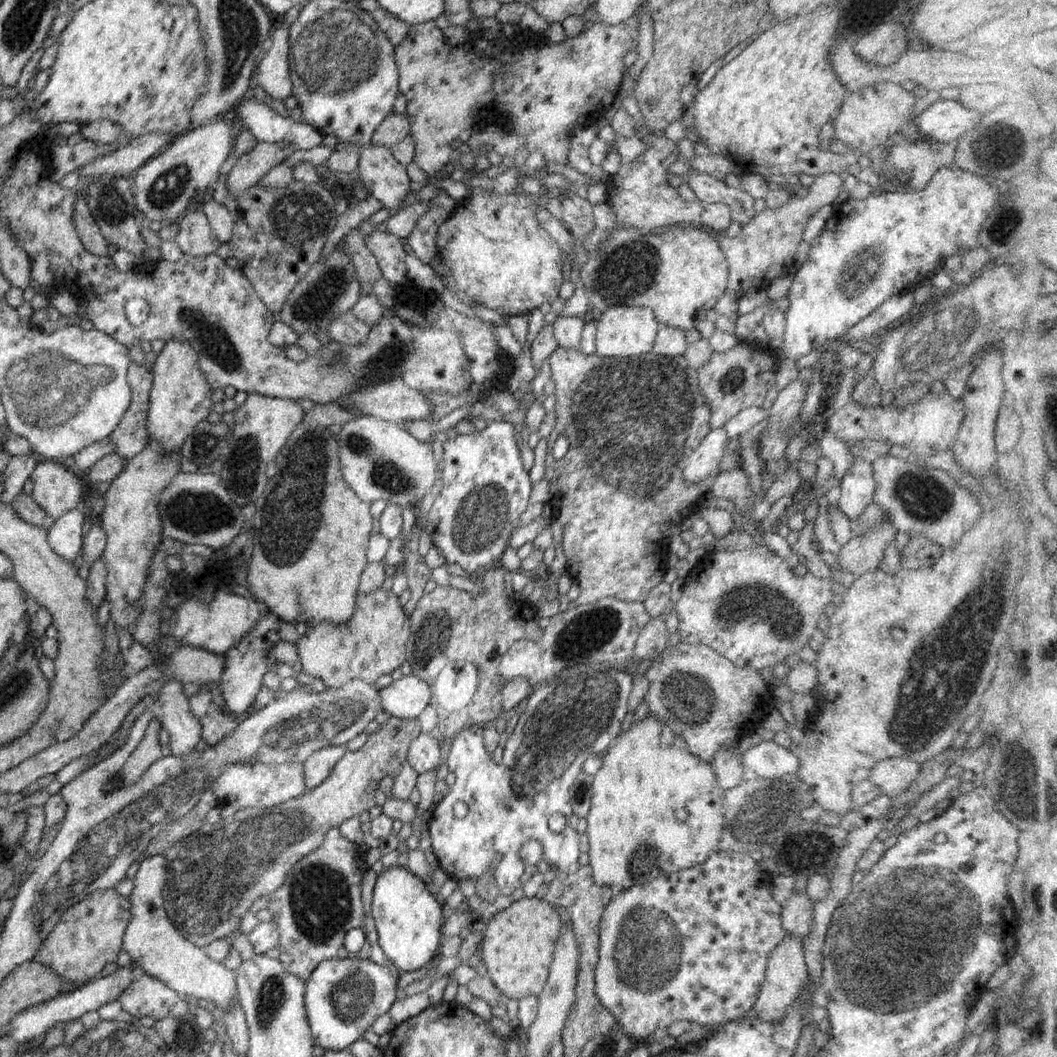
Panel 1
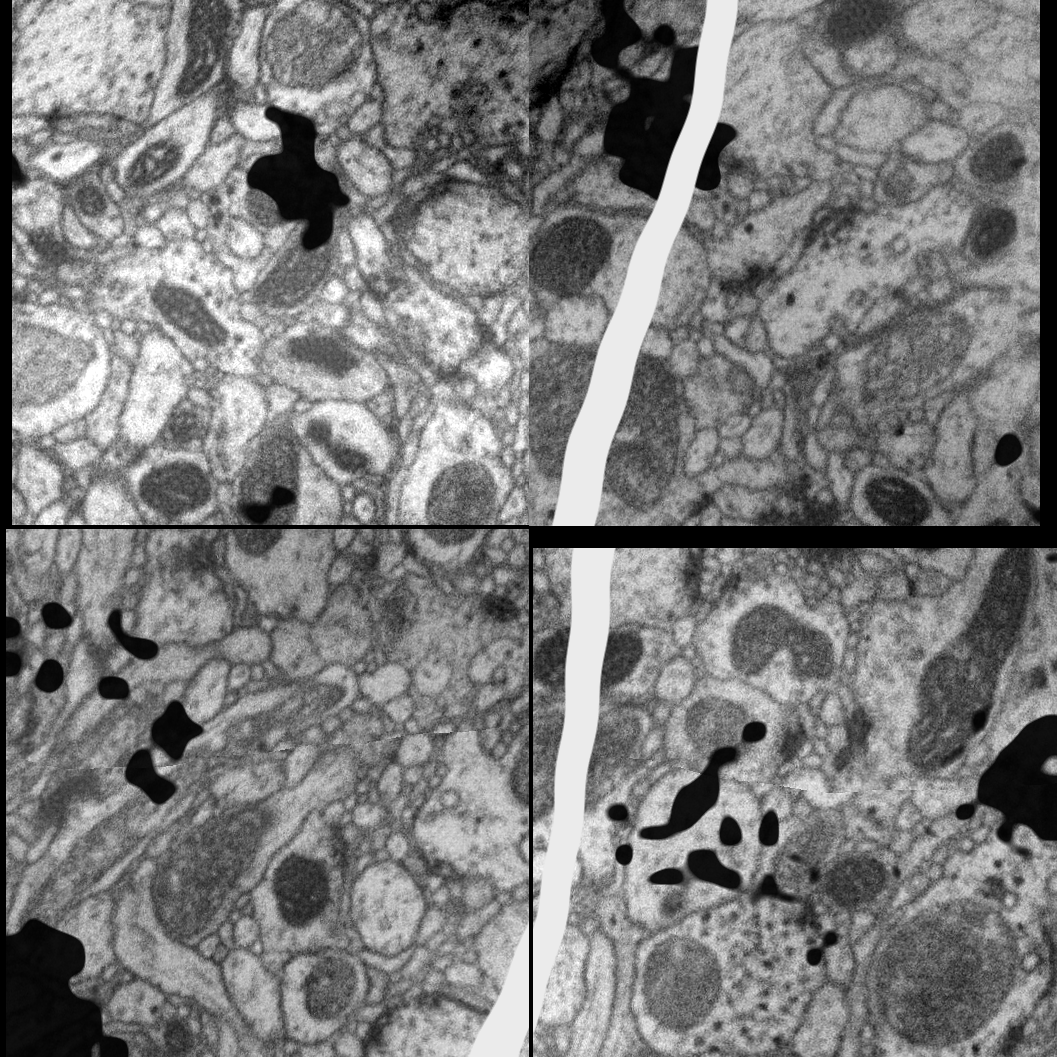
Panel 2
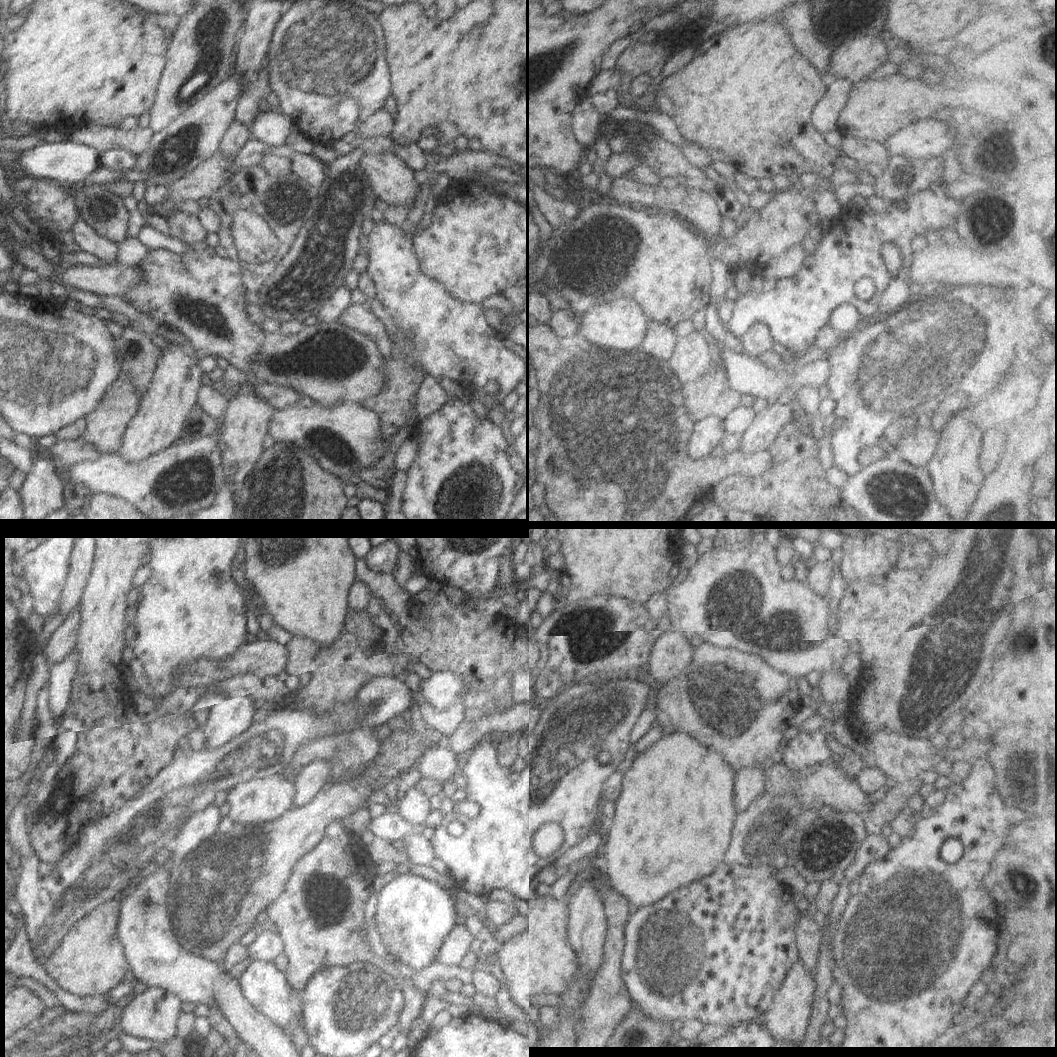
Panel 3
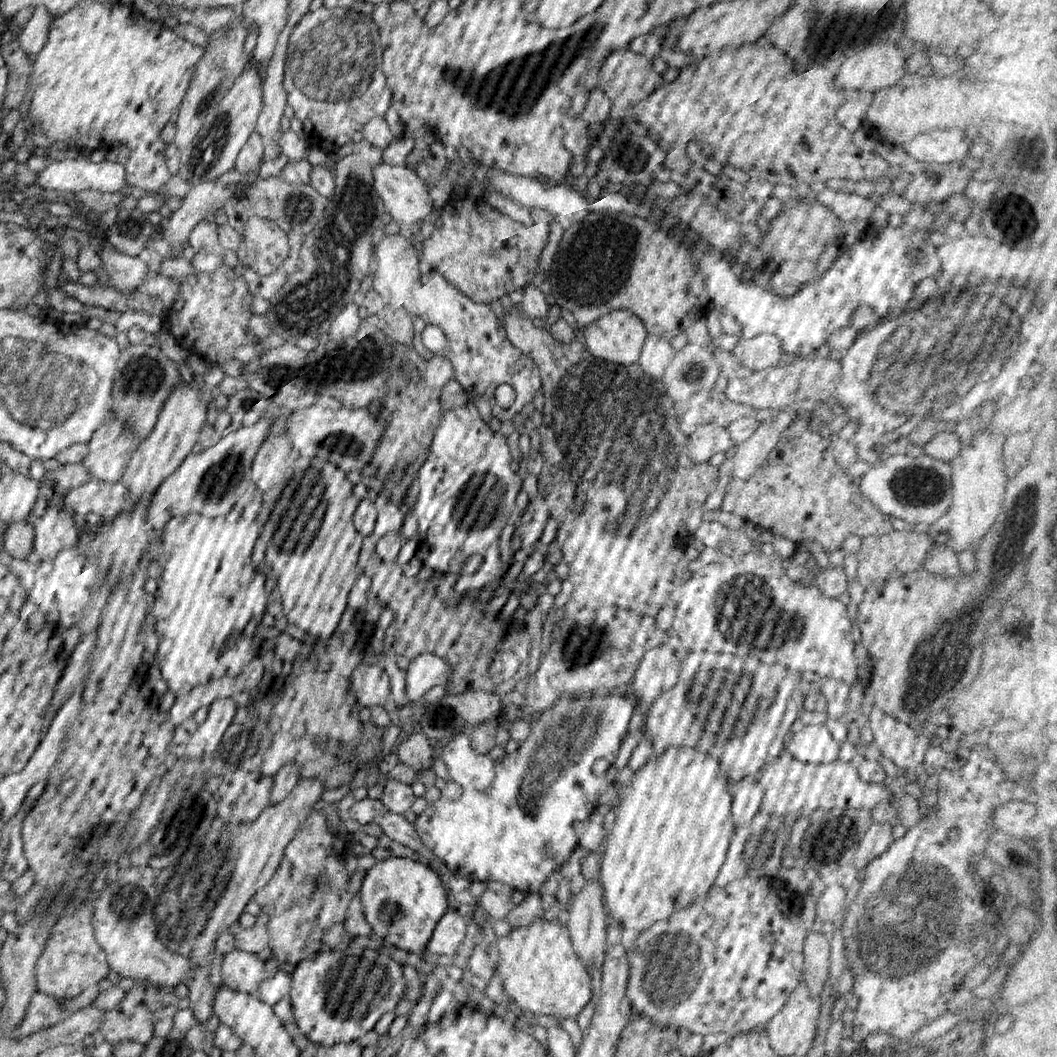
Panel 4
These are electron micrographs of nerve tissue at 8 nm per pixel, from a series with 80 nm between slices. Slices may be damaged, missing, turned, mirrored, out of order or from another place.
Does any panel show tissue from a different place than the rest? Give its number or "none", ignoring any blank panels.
none

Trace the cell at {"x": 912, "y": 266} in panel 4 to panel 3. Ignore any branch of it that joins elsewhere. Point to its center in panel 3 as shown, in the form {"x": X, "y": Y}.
{"x": 799, "y": 307}

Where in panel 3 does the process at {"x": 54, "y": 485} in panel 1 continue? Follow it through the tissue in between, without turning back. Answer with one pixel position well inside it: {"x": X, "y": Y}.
{"x": 43, "y": 492}

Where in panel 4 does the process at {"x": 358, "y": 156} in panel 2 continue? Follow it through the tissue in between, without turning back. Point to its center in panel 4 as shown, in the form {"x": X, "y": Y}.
{"x": 402, "y": 190}

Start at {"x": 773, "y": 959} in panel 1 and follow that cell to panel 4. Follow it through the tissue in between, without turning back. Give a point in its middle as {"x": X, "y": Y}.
{"x": 794, "y": 1028}

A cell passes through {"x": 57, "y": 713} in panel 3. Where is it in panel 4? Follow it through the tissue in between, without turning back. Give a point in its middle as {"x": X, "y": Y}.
{"x": 12, "y": 790}

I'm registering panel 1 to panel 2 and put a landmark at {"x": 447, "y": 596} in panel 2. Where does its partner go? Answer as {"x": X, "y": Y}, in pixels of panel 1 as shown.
{"x": 473, "y": 606}

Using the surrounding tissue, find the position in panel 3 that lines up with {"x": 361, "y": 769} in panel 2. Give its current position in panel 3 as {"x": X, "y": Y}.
{"x": 381, "y": 781}

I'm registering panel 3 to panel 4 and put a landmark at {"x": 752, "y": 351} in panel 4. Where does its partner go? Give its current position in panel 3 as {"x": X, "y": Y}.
{"x": 751, "y": 343}

